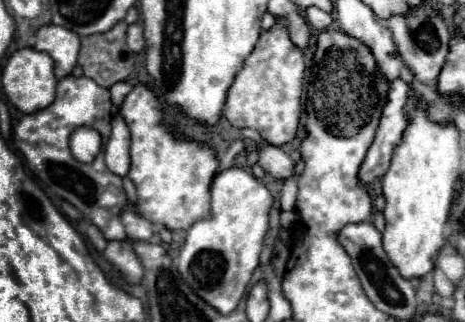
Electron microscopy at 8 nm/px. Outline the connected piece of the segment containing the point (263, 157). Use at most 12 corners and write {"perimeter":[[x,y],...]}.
{"perimeter":[[263,143],[257,163],[275,179],[293,175],[281,147]]}

